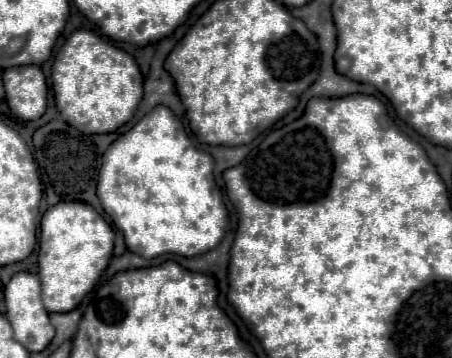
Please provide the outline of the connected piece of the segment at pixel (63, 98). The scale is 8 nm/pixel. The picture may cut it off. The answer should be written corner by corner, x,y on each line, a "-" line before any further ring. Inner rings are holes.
87,29
75,31
59,49
51,69
51,83
57,109
65,115
61,119
87,135
117,131
133,117
143,97
143,75
135,59
109,39

